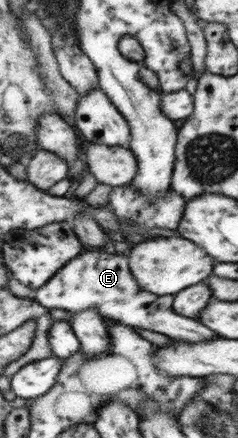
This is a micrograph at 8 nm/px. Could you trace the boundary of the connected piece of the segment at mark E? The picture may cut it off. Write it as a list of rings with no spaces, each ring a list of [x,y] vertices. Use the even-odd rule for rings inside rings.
[[[109,248],[100,251],[88,251],[69,260],[52,276],[51,280],[35,289],[35,298],[45,308],[67,310],[71,313],[85,309],[98,308],[107,322],[113,321],[124,325],[143,328],[165,334],[170,339],[183,342],[203,342],[217,338],[217,334],[196,320],[177,314],[172,309],[174,295],[154,295],[139,287],[128,265],[125,254],[117,256]]]

